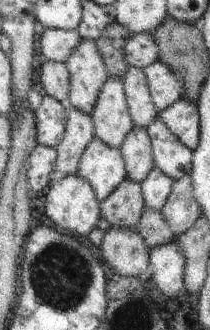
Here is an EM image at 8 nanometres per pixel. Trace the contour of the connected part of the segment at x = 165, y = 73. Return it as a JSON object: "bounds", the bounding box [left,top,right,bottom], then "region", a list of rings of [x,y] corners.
{"bounds":[145,60,187,111],"region":[[[160,60],[145,67],[154,103],[159,111],[164,111],[178,103],[187,93],[181,78]]]}

